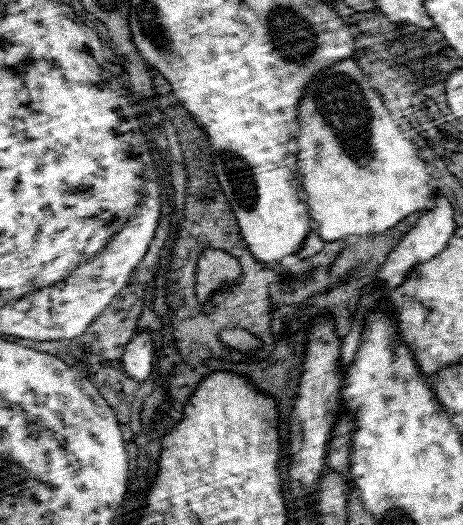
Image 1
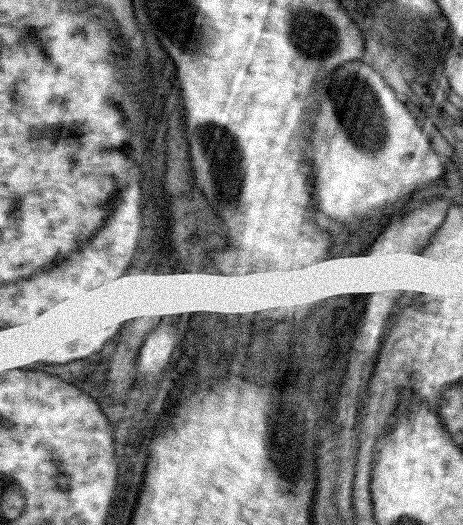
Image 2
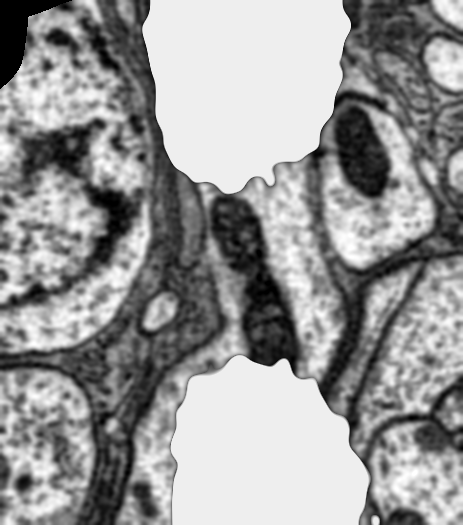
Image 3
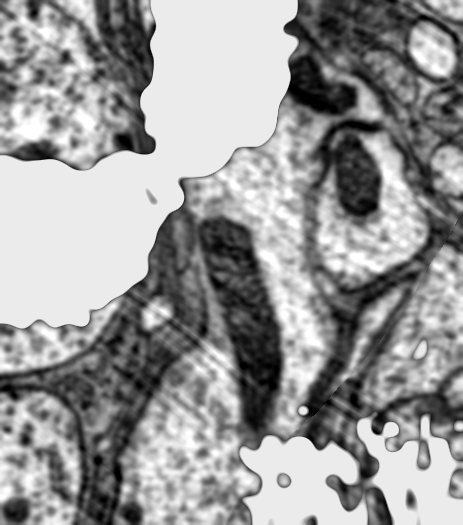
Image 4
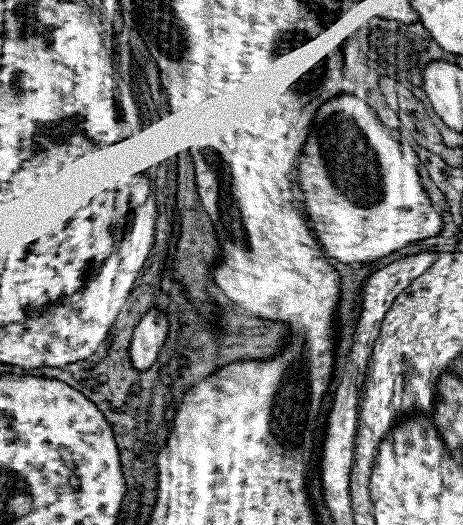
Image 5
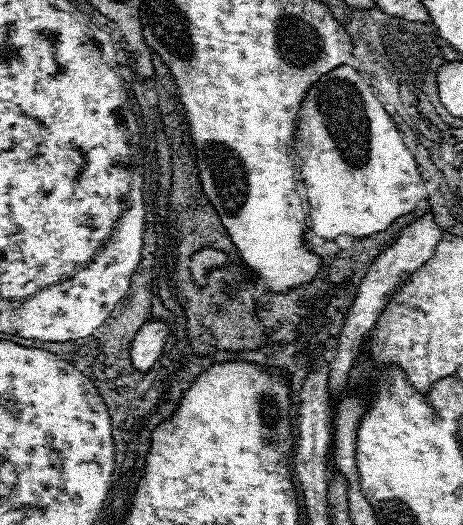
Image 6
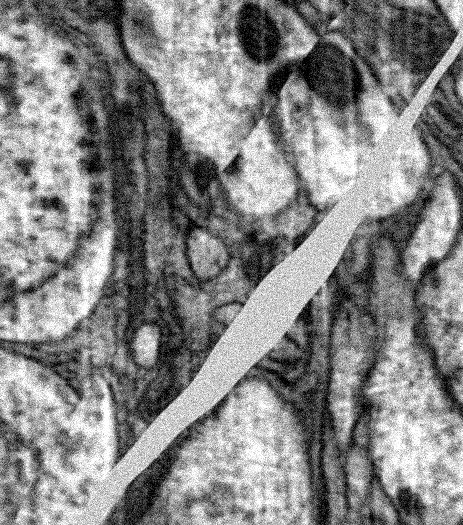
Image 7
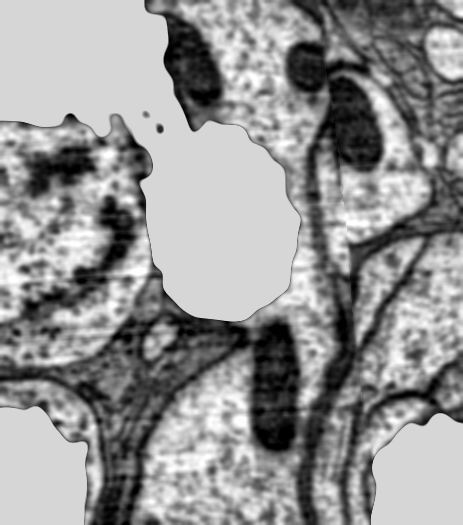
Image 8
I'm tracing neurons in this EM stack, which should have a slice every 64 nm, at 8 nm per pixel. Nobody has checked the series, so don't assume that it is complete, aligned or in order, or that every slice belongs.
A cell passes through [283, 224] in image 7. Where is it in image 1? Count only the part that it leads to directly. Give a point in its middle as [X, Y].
[313, 246]

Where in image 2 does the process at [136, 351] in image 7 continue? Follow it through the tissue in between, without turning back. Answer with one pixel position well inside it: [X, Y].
[161, 345]

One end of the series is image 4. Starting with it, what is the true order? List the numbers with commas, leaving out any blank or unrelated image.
4, 3, 8, 5, 2, 6, 1, 7

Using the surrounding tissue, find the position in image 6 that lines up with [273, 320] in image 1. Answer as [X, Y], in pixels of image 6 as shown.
[272, 320]

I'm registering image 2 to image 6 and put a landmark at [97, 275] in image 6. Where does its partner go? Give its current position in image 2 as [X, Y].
[94, 255]

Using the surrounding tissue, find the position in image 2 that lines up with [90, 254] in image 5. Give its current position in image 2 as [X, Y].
[80, 221]

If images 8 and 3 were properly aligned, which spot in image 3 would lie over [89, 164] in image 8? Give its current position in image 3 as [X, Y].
[86, 146]

